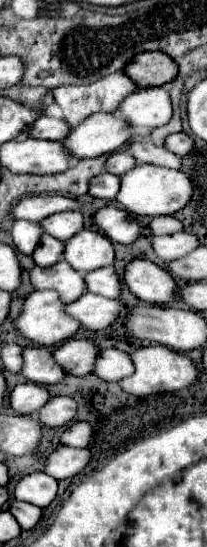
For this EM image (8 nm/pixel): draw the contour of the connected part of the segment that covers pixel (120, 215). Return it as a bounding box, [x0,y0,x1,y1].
[96,207,142,245]

